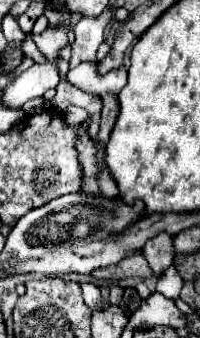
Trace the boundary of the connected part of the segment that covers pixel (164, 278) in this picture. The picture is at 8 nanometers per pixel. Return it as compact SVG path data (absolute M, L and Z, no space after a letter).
M171 264L169 270L165 270L161 276L157 276L157 292L161 292L163 296L167 296L171 300L179 298L181 286L183 286L183 280L181 280L175 264Z

